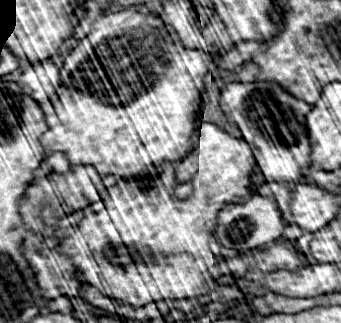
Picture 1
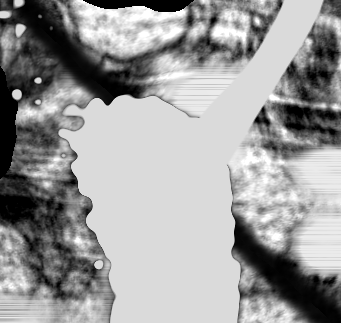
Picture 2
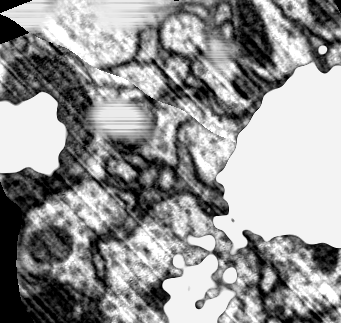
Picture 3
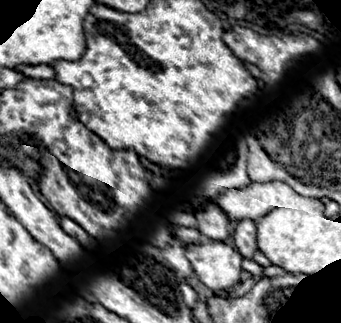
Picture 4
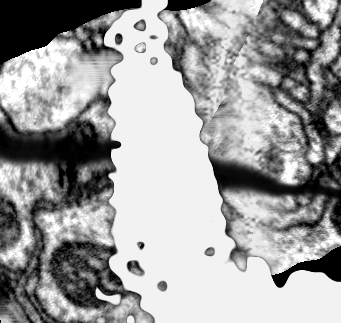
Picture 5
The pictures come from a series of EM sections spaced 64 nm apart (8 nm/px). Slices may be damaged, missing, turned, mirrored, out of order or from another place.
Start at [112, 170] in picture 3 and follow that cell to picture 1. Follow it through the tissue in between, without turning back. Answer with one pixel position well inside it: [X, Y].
[248, 73]

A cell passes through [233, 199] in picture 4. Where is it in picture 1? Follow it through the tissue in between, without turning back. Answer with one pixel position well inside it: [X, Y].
[271, 120]

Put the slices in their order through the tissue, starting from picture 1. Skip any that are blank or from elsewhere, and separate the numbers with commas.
1, 5, 2, 3, 4

